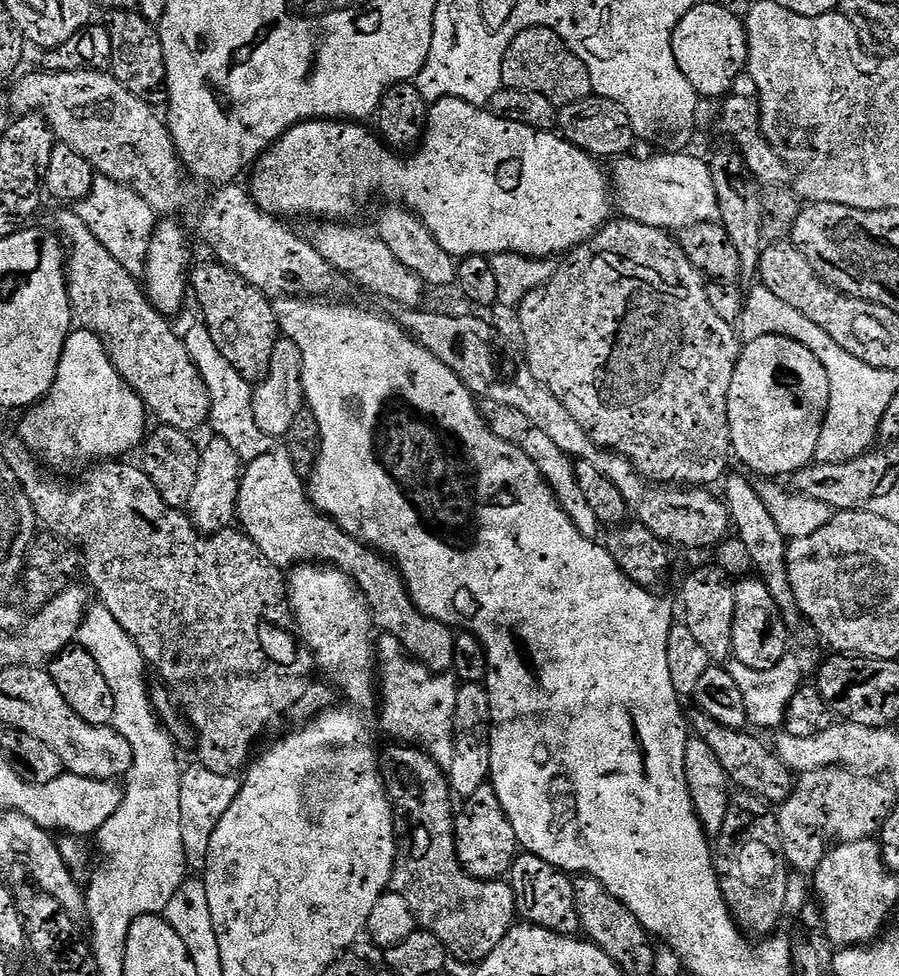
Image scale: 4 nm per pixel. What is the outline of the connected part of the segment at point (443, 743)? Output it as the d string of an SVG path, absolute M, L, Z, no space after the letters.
M381 631L374 640L376 646L376 668L378 669L378 724L381 729L385 728L390 735L393 736L393 741L399 742L404 746L415 746L423 752L427 752L433 759L437 761L441 766L447 766L451 764L454 758L454 746L456 745L456 707L458 706L458 694L460 693L460 684L458 680L455 680L454 675L445 674L442 672L435 672L423 664L422 661L416 659L410 653L407 652L406 646L394 638L390 633Z

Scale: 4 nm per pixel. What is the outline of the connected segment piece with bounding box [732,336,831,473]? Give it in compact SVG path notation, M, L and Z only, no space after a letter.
M785 336L749 339L743 345L732 380L738 386L766 386L766 402L770 402L770 408L804 410L804 420L800 420L800 436L794 436L796 473L816 460L818 440L828 414L828 399L831 392L826 366L810 349L802 346L802 342L794 342Z

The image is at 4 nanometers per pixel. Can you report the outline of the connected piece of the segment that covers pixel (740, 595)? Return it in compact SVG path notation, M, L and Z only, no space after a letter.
M744 578L736 584L734 598L734 658L750 670L774 670L784 656L789 655L788 624L780 613L777 593L759 578Z

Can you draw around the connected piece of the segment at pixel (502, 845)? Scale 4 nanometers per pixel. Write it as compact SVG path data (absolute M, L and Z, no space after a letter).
M491 783L478 786L474 794L467 796L459 805L455 818L457 858L464 870L476 880L507 877L518 855L518 845L514 826L510 826L510 818L506 818L506 810L502 808L502 802L498 800Z

